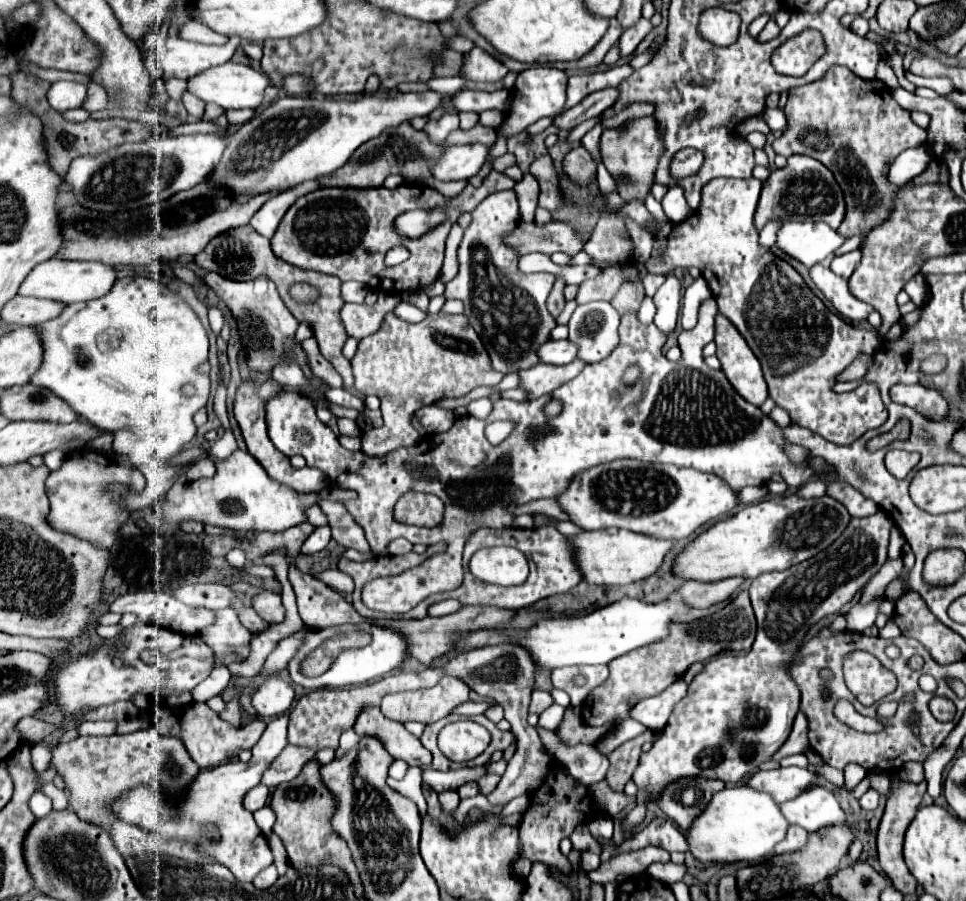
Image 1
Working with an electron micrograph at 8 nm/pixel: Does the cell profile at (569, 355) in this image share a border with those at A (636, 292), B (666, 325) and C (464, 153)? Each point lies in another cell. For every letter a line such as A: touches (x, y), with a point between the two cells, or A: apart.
A: apart
B: apart
C: apart

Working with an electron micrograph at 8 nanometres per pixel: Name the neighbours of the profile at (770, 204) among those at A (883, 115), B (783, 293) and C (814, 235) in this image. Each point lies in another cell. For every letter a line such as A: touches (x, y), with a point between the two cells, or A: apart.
A: touches (833, 176)
B: touches (757, 207)
C: touches (812, 221)

